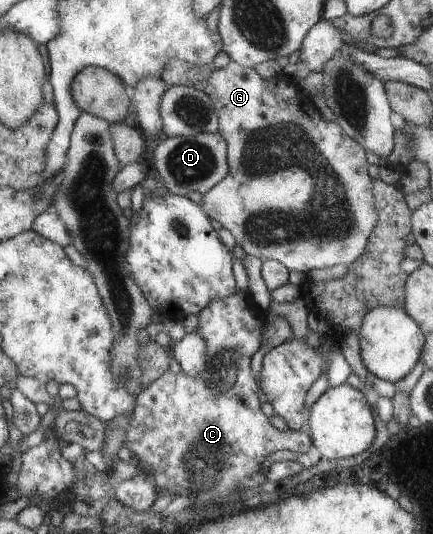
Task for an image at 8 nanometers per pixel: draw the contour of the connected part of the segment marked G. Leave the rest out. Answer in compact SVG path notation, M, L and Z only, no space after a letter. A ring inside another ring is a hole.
M232 61L228 66L219 68L211 74L205 91L208 96L211 96L218 111L219 133L229 144L230 172L222 182L211 188L208 194L203 195L202 206L210 218L217 220L229 230L236 243L250 256L256 256L263 261L280 261L291 271L303 274L316 270L316 268L332 268L336 264L342 264L348 268L367 249L372 231L379 224L379 210L376 205L374 206L375 181L368 172L370 164L366 160L366 149L356 142L356 139L350 138L340 123L326 120L312 103L311 97L300 89L297 82L285 70L280 70L270 79L262 78L254 68L242 66L236 61Z

